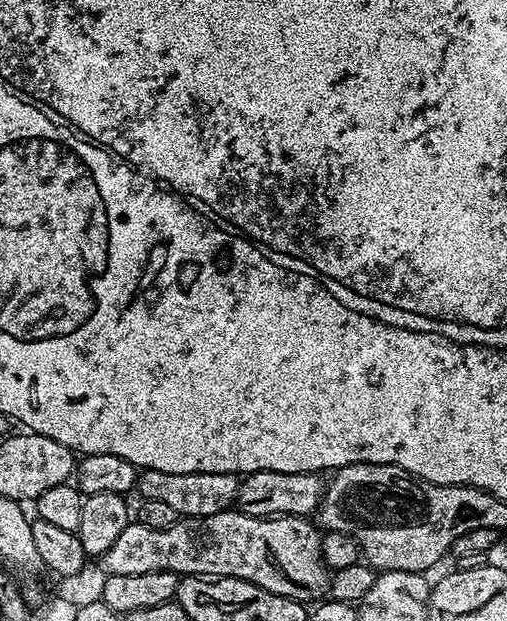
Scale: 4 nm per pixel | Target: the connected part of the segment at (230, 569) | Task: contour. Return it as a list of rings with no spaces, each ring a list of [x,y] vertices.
[[[233,507],[222,511],[218,515],[210,515],[209,517],[180,517],[174,523],[174,527],[166,527],[166,531],[154,531],[154,527],[142,527],[138,523],[129,523],[126,531],[122,531],[122,535],[118,535],[118,540],[111,545],[110,551],[106,551],[98,558],[98,565],[100,565],[101,574],[104,575],[146,575],[149,571],[170,571],[177,575],[191,575],[194,577],[233,577],[234,579],[254,583],[274,595],[282,595],[305,603],[316,603],[328,593],[330,570],[322,555],[322,547],[320,546],[321,530],[315,524],[312,526],[310,522],[311,520],[308,517],[255,517],[254,515],[241,513],[239,509]]]

